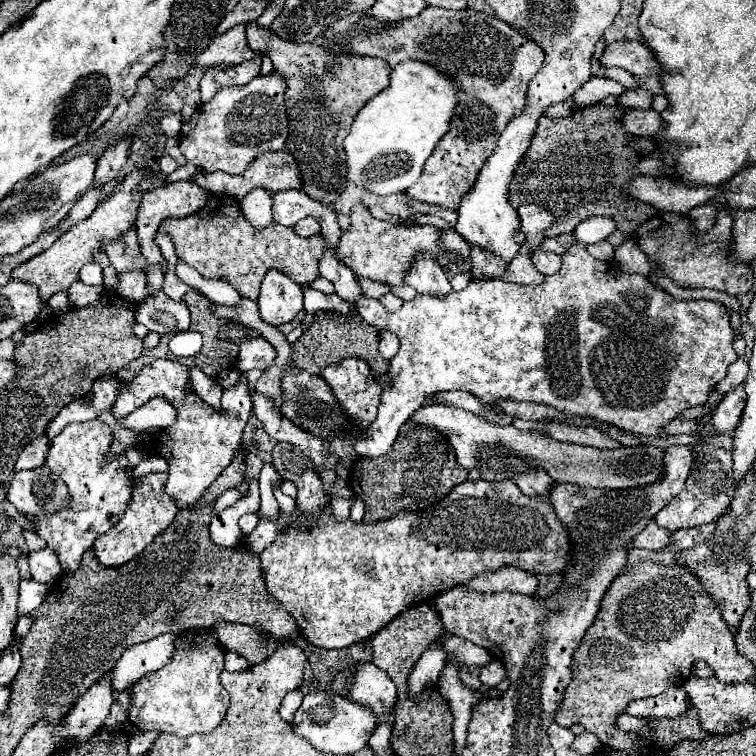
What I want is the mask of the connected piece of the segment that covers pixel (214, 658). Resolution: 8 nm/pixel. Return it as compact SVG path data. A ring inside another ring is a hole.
M188 629L180 633L174 659L160 671L132 685L130 721L144 731L168 731L180 737L212 731L224 719L230 705L230 695L220 683L224 653L214 631Z

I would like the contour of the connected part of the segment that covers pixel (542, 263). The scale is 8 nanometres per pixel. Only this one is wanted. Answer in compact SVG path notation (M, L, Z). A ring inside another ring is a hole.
M536 251L532 253L532 263L536 265L536 269L542 273L542 275L552 275L560 269L560 255L556 253L550 253L550 251Z

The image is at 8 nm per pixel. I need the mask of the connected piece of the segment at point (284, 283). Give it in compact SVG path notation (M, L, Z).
M270 269L260 287L258 307L266 323L290 323L302 311L302 287L282 275L282 271Z

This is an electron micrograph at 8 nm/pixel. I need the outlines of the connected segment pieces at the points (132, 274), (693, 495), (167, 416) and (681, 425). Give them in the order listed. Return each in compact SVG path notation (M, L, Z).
M122 271L122 273L118 273L118 277L120 277L120 283L118 283L116 293L122 299L132 303L140 303L149 296L147 278L144 273L139 271Z
M698 439L690 447L694 451L694 463L692 463L692 471L686 479L686 487L656 515L656 523L668 531L698 527L698 525L716 521L728 509L728 505L734 497L736 483L732 477L732 455L730 455L730 451L722 449L718 445L710 445L704 439Z
M152 397L148 403L132 411L126 419L121 420L122 427L140 431L146 427L170 427L178 419L178 411L164 397Z
M674 419L672 423L668 423L668 427L664 427L662 431L666 435L680 435L680 433L692 433L696 429L696 421L678 421Z

